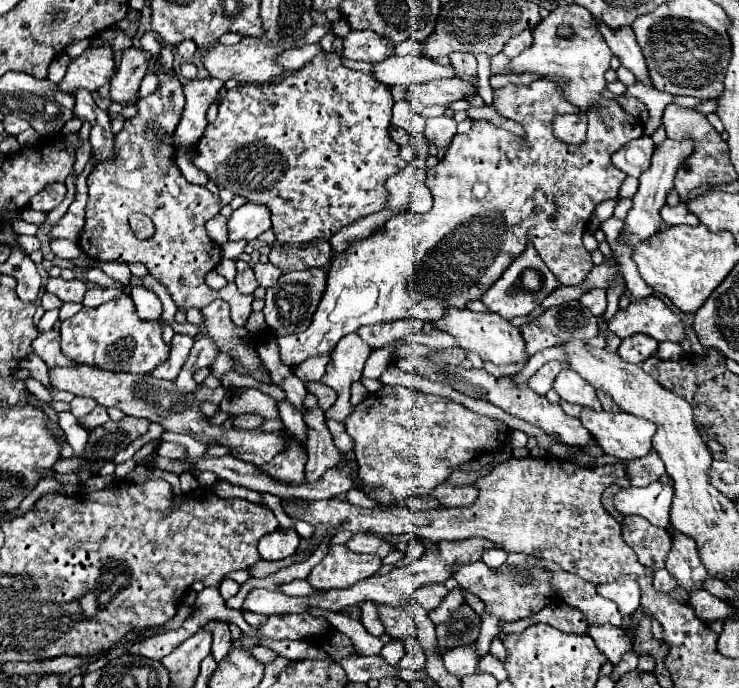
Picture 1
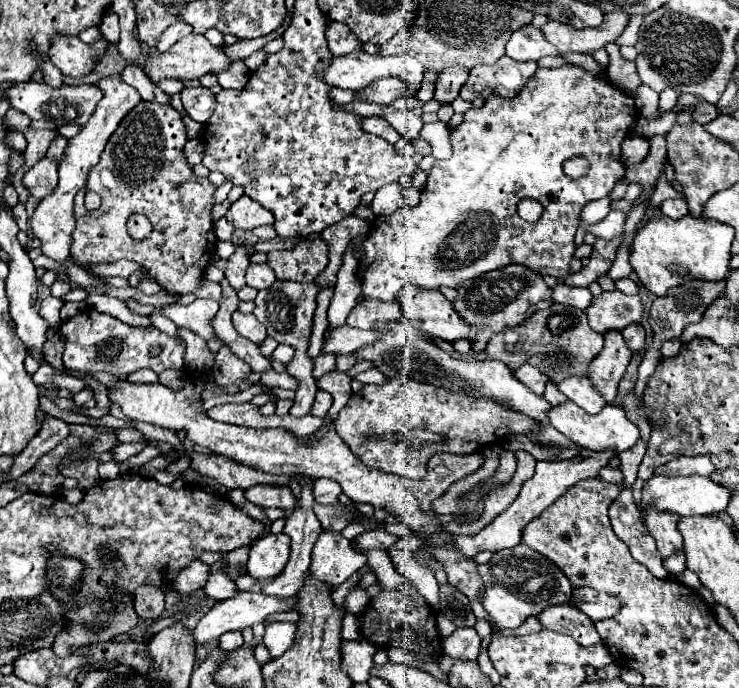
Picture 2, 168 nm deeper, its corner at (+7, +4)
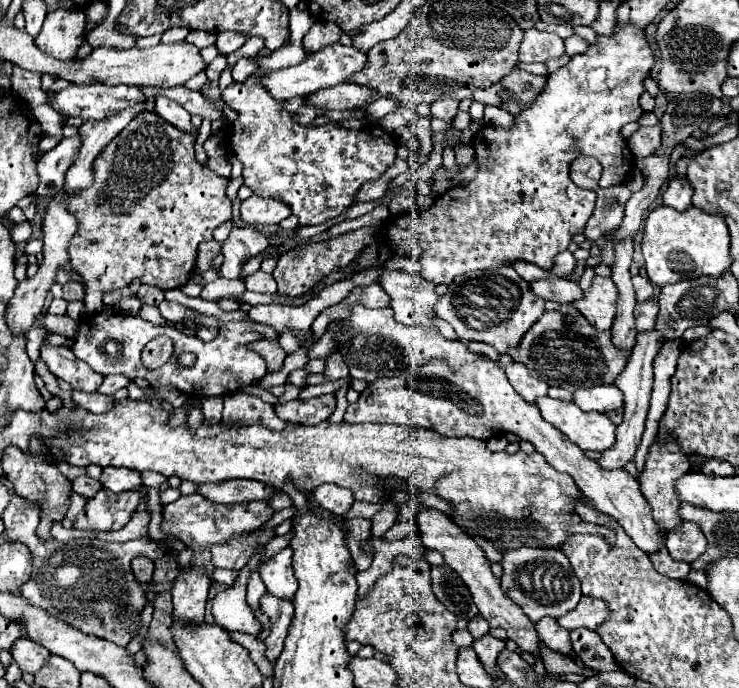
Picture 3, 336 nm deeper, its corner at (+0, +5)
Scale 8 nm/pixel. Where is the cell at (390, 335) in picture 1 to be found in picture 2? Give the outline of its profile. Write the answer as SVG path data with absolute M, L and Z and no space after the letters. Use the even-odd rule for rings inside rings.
M363 299L357 303L357 307L349 313L347 325L357 329L375 329L379 321L399 321L403 319L403 313L397 303L383 303L383 301L369 301Z

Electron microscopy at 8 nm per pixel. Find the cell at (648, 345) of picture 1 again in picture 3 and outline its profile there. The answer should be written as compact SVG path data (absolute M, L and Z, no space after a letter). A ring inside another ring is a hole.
M648 298L644 302L636 302L634 316L636 316L636 330L638 332L652 330L654 328L654 320L658 316L658 300Z

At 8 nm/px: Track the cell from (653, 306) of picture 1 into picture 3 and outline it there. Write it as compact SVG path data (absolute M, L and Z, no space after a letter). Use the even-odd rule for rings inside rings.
M594 276L588 290L584 290L584 296L570 302L586 320L598 328L598 330L610 330L614 314L616 314L616 286L610 278Z

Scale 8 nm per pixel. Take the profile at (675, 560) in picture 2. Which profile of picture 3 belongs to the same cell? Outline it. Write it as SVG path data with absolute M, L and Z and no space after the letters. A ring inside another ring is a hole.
M682 520L682 528L666 534L666 548L674 560L694 562L706 550L706 538L696 524Z

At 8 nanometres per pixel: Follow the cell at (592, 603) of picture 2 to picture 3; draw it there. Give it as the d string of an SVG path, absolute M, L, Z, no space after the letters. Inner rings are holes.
M582 596L578 606L570 614L560 616L556 622L566 630L576 630L576 628L596 630L596 626L602 624L606 616L608 616L608 606L602 600Z

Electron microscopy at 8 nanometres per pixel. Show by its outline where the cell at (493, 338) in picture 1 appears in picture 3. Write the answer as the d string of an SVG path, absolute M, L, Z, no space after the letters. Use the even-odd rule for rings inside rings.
M382 270L380 286L390 296L390 308L394 310L394 318L408 326L424 326L434 330L432 314L434 300L438 294L434 292L434 284L424 280L420 274L408 274L404 270Z

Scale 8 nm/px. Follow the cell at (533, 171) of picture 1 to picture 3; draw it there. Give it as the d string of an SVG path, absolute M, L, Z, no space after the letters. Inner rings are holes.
M616 24L614 26L614 34L612 36L598 36L598 40L594 44L588 46L588 50L584 54L578 54L578 56L572 56L570 62L566 66L562 66L558 72L550 74L548 76L548 84L544 88L544 92L536 98L534 104L530 104L528 108L524 108L518 118L516 118L516 126L510 128L510 130L504 130L504 128L492 128L492 126L486 126L482 128L476 136L474 136L474 150L476 150L476 160L478 160L478 174L476 178L468 184L468 186L458 186L458 188L450 188L448 192L440 194L434 204L424 210L424 212L408 214L406 219L409 219L409 224L402 222L402 220L390 220L388 222L388 240L390 240L390 246L392 250L398 248L398 244L406 244L408 240L414 240L422 246L424 254L420 258L422 262L422 278L426 278L428 282L432 284L450 284L456 276L468 272L468 270L494 270L494 268L500 268L500 266L508 266L510 262L514 260L526 260L526 262L532 262L544 270L550 270L552 268L552 258L560 252L564 252L572 240L574 234L580 234L584 232L584 226L588 222L588 218L592 216L594 212L594 202L596 202L596 192L594 190L584 190L580 186L576 186L570 176L568 176L568 170L570 170L570 164L574 162L574 158L578 156L594 156L600 166L602 166L602 176L600 176L600 188L610 188L610 186L616 186L616 184L622 184L628 174L632 172L634 168L634 156L632 152L628 152L628 146L626 146L626 140L620 136L620 128L626 124L626 122L636 122L640 116L642 116L642 108L638 104L638 98L640 94L644 92L644 80L650 76L654 68L654 52L646 40L646 34L642 28L634 28L632 24Z

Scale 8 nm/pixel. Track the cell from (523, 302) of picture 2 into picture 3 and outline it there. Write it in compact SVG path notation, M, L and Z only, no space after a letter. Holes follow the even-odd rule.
M502 266L498 270L476 270L456 276L448 292L434 304L434 312L438 318L450 322L460 340L484 342L506 354L508 348L520 344L520 338L544 314L544 300L530 292L528 282L512 266Z

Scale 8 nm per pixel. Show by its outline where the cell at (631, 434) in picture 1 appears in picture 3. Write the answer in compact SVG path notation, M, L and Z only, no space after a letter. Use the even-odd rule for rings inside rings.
M548 396L534 400L534 404L548 424L564 432L564 436L582 450L604 452L614 444L616 426L604 414L584 412L574 402L552 400Z

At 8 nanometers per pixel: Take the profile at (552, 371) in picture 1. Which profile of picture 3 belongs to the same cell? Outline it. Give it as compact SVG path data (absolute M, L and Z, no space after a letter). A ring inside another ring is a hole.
M510 362L504 370L506 370L506 376L508 376L512 388L514 388L526 402L534 402L536 398L546 396L546 390L548 390L546 382L530 376L528 370L524 368L524 364Z

